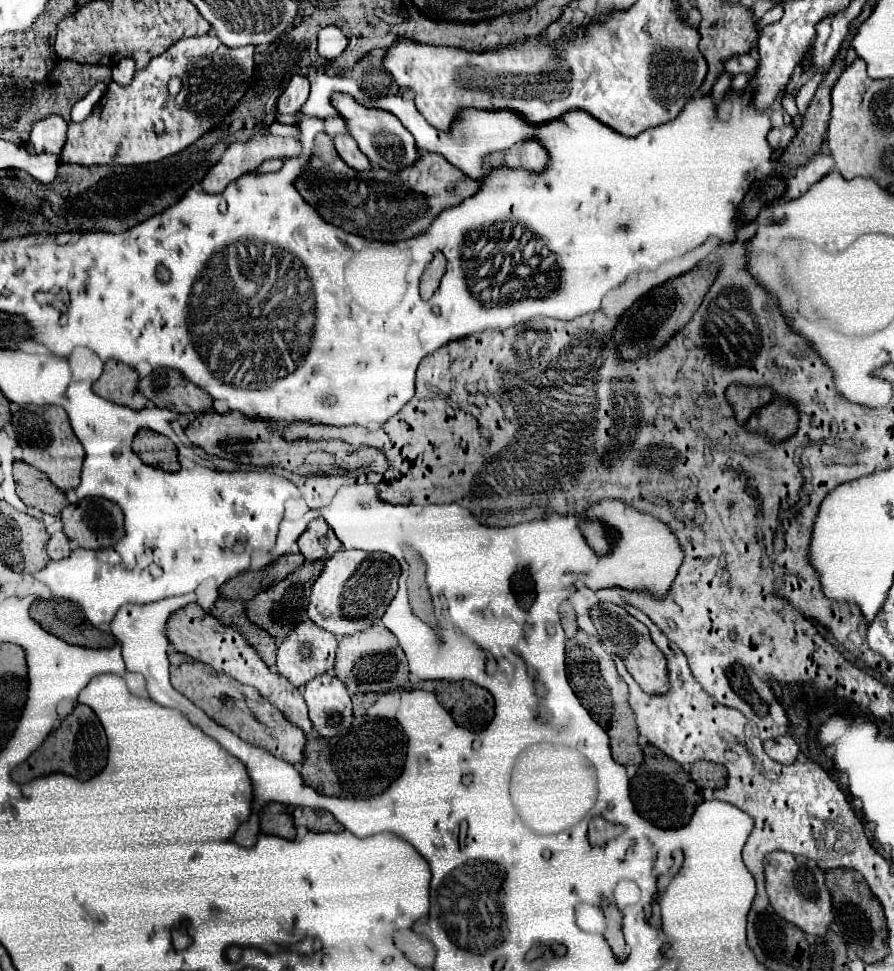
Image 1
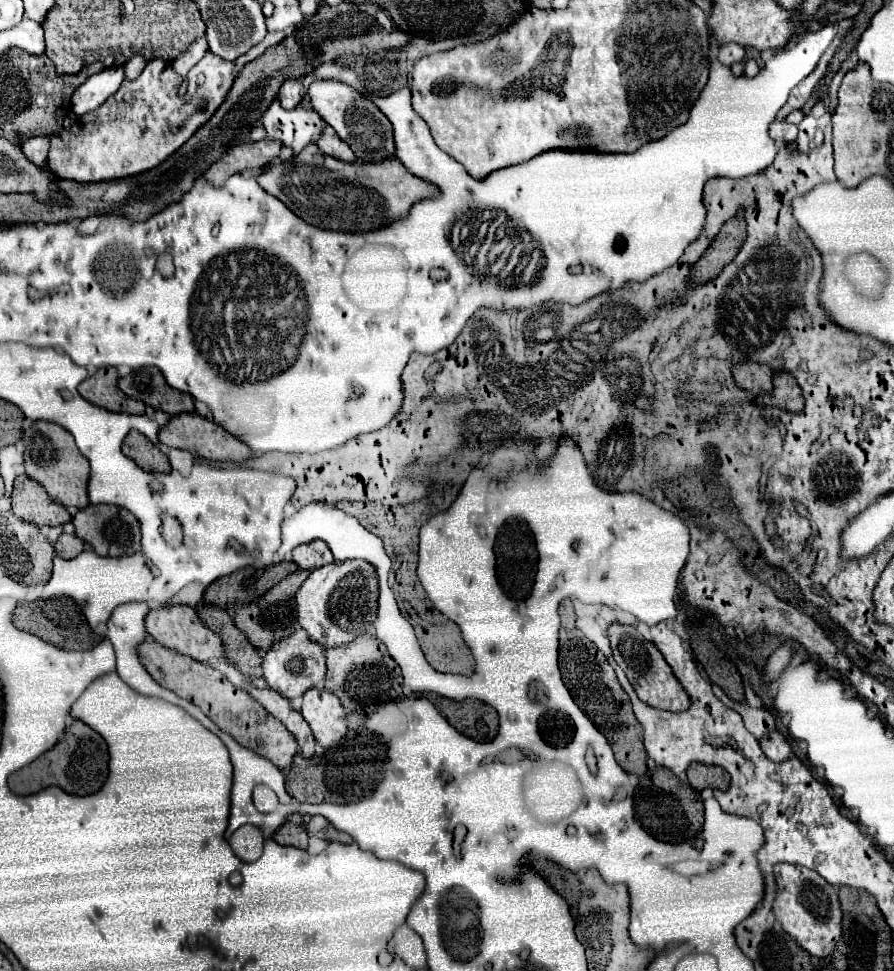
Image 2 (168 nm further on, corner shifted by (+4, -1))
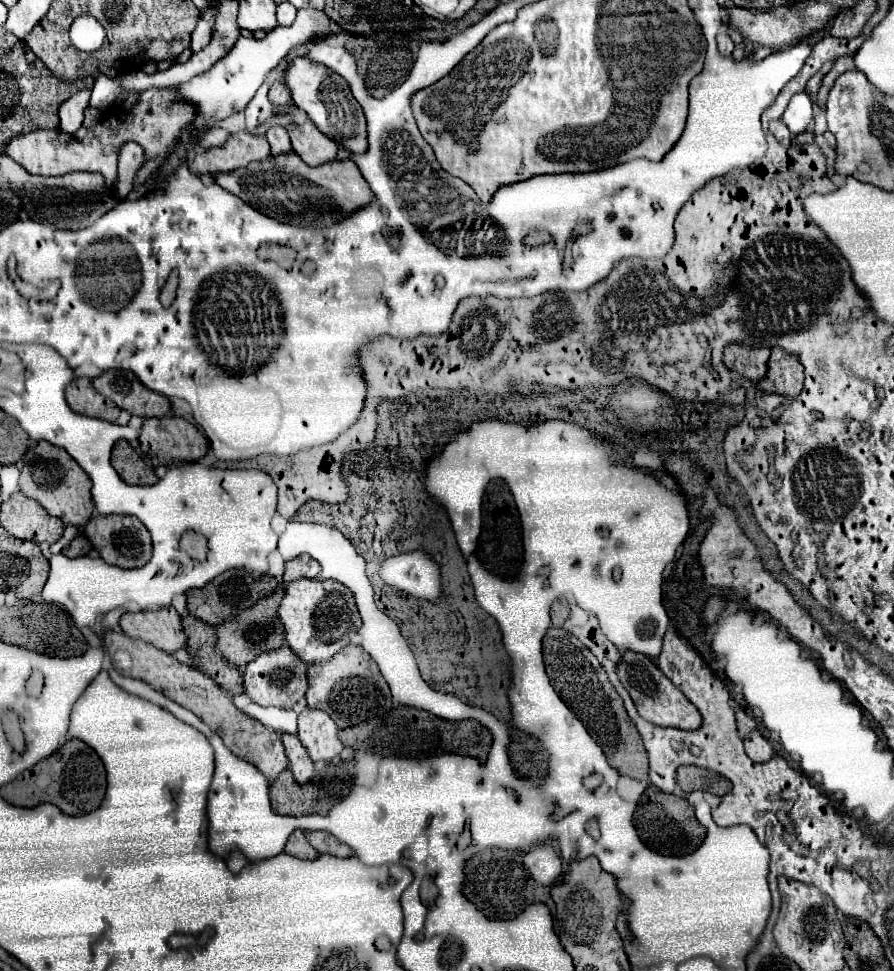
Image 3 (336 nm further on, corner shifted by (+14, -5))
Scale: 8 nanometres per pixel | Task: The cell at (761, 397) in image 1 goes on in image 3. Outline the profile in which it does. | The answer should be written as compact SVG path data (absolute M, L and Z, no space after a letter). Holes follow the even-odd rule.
M731 344L729 348L725 348L725 356L723 356L723 364L729 370L749 378L751 382L759 382L765 378L767 360L769 360L767 348L753 350L753 348L745 348L741 344L737 344L737 346Z

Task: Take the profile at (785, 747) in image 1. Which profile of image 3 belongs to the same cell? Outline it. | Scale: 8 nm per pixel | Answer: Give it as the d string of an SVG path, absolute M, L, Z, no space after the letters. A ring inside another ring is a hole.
M753 730L749 736L745 736L745 752L755 762L767 762L773 758L773 748L759 730Z

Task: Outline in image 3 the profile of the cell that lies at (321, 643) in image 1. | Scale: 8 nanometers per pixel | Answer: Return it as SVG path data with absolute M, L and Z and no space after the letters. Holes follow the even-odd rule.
M281 646L271 652L263 652L245 666L245 692L261 706L277 706L291 710L307 692L307 664L289 648Z

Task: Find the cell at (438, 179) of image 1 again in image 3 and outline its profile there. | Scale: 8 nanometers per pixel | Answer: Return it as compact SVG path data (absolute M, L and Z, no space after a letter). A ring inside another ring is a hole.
M295 152L269 156L235 172L217 174L215 182L249 202L255 210L291 226L323 228L343 222L375 200L373 190L363 178L359 166L351 160L333 160L321 166L307 166Z

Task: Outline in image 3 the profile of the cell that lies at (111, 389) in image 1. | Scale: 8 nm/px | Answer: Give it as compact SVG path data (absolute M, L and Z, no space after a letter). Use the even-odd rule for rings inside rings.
M75 378L65 388L67 404L73 412L95 416L113 424L127 424L131 414L123 408L117 408L111 400L105 400L91 384L91 378Z

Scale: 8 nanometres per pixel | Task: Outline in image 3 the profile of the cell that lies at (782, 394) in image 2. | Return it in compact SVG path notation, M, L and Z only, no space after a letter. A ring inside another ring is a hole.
M773 348L767 362L767 376L757 386L767 394L781 394L795 400L803 390L803 368L793 354Z

